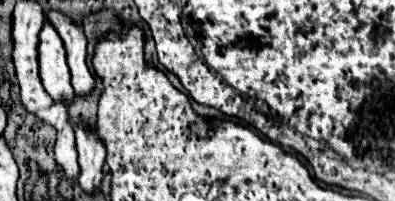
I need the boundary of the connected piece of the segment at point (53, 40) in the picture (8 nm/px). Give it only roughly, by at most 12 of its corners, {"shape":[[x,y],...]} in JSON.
{"shape":[[46,20],[38,64],[52,100],[72,102],[70,70],[60,34]]}

